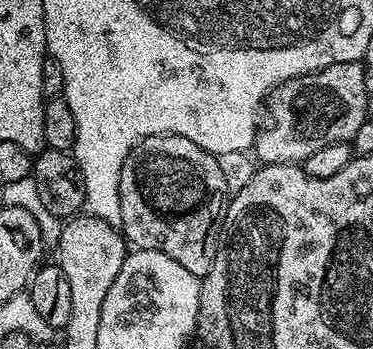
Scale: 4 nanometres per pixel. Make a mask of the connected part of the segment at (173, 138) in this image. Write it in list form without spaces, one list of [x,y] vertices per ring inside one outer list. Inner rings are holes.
[[[159,133],[147,137],[126,155],[118,191],[118,225],[129,246],[162,251],[162,255],[170,255],[174,263],[182,263],[195,277],[203,279],[208,274],[212,258],[207,252],[204,254],[204,244],[212,220],[215,217],[217,220],[228,193],[217,154],[208,153],[182,135]]]

